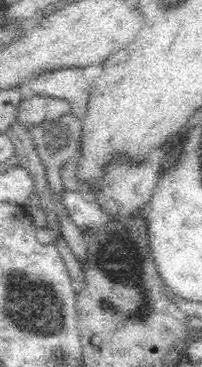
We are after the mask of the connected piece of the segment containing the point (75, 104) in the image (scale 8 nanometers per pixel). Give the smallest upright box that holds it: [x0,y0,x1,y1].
[29,69,90,117]

